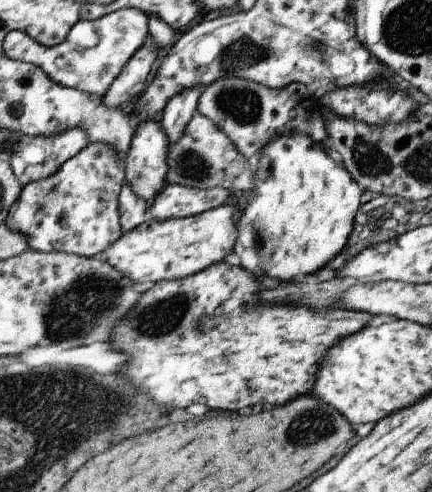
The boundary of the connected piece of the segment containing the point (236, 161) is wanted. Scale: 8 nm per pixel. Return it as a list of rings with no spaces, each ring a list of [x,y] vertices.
[[[196,113],[193,119],[187,124],[185,135],[182,136],[178,143],[171,146],[170,152],[167,154],[167,161],[170,163],[168,169],[167,182],[170,184],[186,185],[201,189],[209,189],[212,187],[224,187],[230,191],[236,188],[240,190],[254,190],[254,174],[252,174],[251,163],[238,149],[232,139],[215,123],[212,119],[201,113]]]

